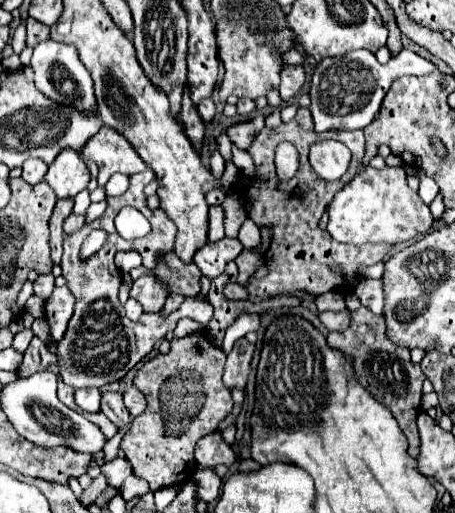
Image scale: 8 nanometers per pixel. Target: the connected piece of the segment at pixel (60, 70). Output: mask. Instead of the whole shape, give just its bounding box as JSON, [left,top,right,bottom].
[31,39,97,115]

